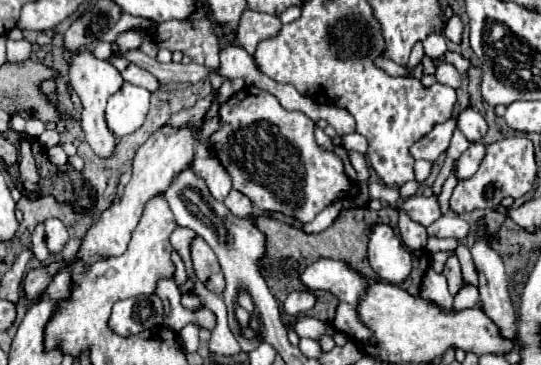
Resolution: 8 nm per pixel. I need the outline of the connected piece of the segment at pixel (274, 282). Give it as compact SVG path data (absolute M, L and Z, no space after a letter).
M382 206L382 210L378 210L378 212L368 210L368 208L348 208L348 210L342 210L340 216L334 220L334 224L320 234L308 234L300 228L294 228L294 226L274 220L270 216L250 216L250 220L266 236L266 252L258 262L258 268L260 268L262 276L266 278L266 284L268 284L270 292L276 296L276 300L284 300L288 292L306 290L306 286L300 280L300 274L306 270L306 266L310 266L314 260L318 260L322 256L346 260L356 270L360 270L364 276L376 278L376 274L372 272L372 268L366 260L366 224L384 222L390 228L398 228L398 210L394 210L390 206Z

